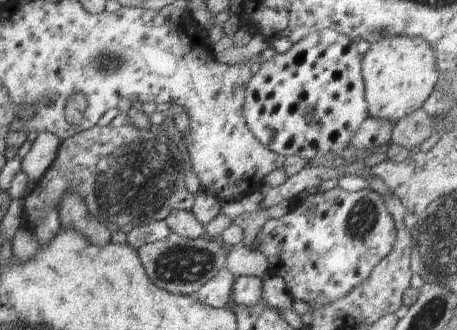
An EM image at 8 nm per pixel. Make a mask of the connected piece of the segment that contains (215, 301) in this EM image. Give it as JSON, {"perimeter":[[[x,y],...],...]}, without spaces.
{"perimeter":[[[222,268],[196,291],[195,298],[213,308],[226,308],[232,302],[231,293],[235,282],[230,269]]]}

